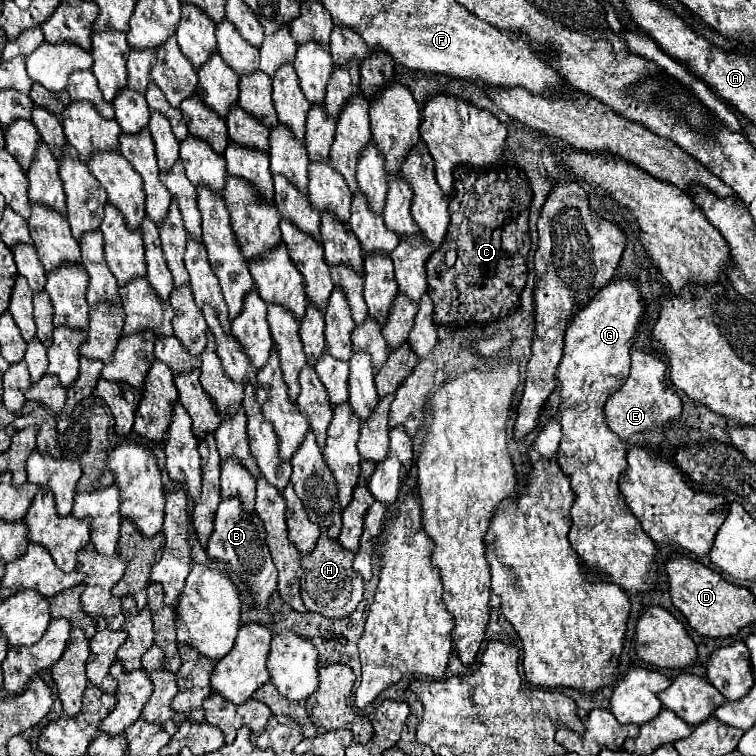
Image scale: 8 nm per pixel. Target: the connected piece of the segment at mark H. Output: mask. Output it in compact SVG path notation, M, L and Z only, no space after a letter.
M324 529L318 537L316 549L302 559L304 575L300 579L300 591L308 611L320 613L330 619L344 619L358 607L358 603L362 601L364 579L356 575L356 571L352 569L352 561L354 561L354 553L340 547L338 541L332 541Z

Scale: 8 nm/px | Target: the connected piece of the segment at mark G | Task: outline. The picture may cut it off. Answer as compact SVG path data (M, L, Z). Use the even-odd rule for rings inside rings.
M614 279L574 315L566 329L564 357L558 365L562 441L558 463L572 481L576 501L572 505L570 545L588 573L616 583L626 593L648 593L658 583L656 543L644 533L640 521L624 503L618 477L626 469L626 445L606 427L604 403L620 389L630 371L630 347L636 341L636 325L644 311L636 281Z

